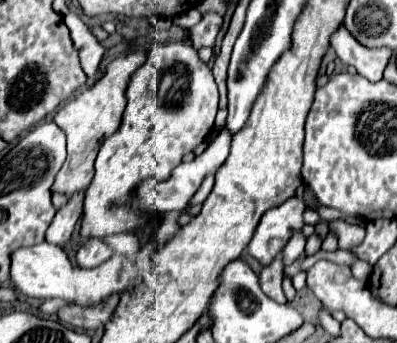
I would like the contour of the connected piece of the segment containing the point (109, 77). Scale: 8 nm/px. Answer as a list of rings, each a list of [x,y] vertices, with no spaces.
[[[136,50],[136,52],[130,52],[126,56],[118,56],[116,60],[112,60],[106,66],[104,76],[94,86],[82,90],[78,96],[68,100],[54,114],[54,122],[68,136],[68,158],[66,158],[62,170],[58,172],[56,182],[52,184],[52,194],[72,196],[76,192],[84,192],[90,186],[90,182],[94,178],[94,160],[98,156],[100,144],[102,144],[104,138],[108,138],[120,126],[124,110],[126,110],[124,94],[126,94],[130,76],[134,74],[136,68],[142,66],[144,60],[146,60],[146,52],[144,50]]]

